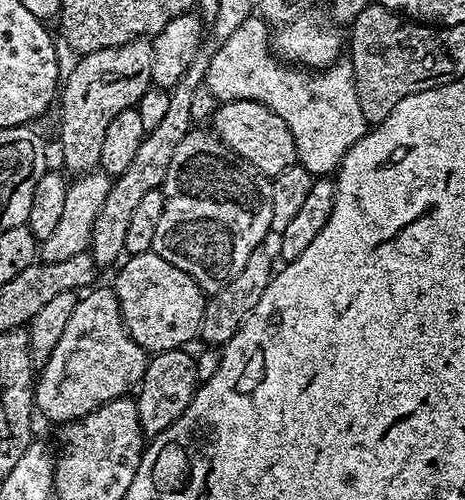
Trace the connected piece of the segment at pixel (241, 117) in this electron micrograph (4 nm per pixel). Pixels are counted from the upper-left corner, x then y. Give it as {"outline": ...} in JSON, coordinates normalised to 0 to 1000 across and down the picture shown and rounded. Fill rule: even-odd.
{"outline":[[[488,200],[471,206],[456,234],[456,262],[516,318],[583,356],[639,322],[637,284],[628,284],[628,264],[611,252],[611,236],[559,204]]]}

